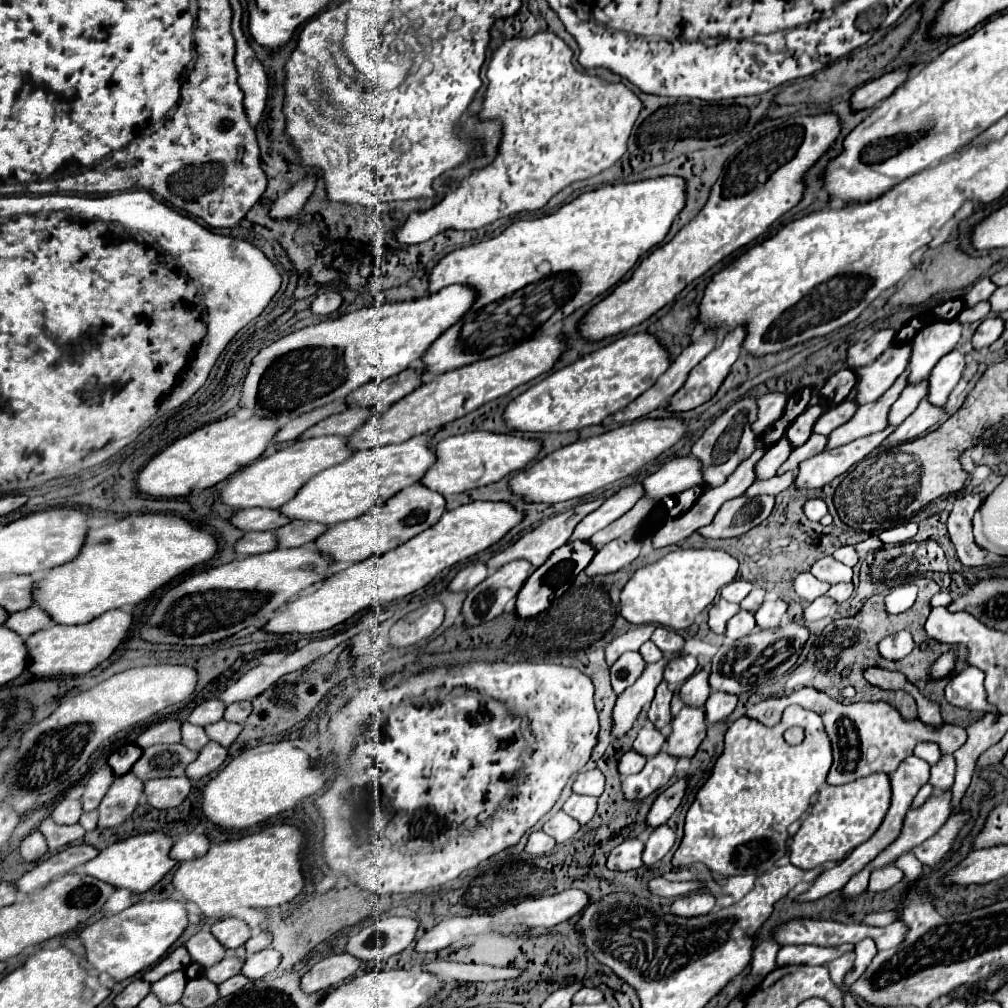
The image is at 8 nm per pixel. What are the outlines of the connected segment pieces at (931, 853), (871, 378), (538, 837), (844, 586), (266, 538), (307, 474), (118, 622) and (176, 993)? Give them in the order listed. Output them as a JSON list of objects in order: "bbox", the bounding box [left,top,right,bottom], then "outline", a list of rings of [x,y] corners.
[{"bbox":[911,811,971,867],"outline":[[[957,811],[957,813],[951,813],[951,817],[947,819],[945,827],[939,829],[939,833],[933,837],[933,839],[927,839],[923,845],[911,849],[911,853],[923,863],[923,865],[929,865],[929,867],[935,867],[939,865],[945,855],[951,851],[955,839],[957,839],[957,833],[961,831],[961,827],[967,823],[971,815],[967,811]]]},{"bbox":[853,343,911,405],"outline":[[[893,343],[877,361],[859,367],[855,371],[857,385],[853,389],[853,399],[859,401],[859,405],[879,399],[893,385],[893,381],[907,369],[909,355],[911,347],[907,343],[903,345]]]},{"bbox":[525,831,555,855],"outline":[[[533,831],[529,835],[529,839],[527,839],[525,851],[531,853],[531,855],[543,855],[543,853],[549,853],[553,847],[555,847],[555,839],[553,837],[549,837],[543,831]]]},{"bbox":[827,583,853,605],"outline":[[[839,583],[839,585],[835,585],[835,587],[831,587],[831,589],[827,591],[827,595],[829,595],[833,601],[837,601],[837,605],[843,603],[843,601],[847,601],[847,599],[851,597],[851,593],[853,593],[853,583]]]},{"bbox":[235,531,277,555],"outline":[[[249,531],[235,545],[235,551],[241,555],[257,555],[273,549],[277,549],[275,531]]]},{"bbox":[221,435,353,509],"outline":[[[323,435],[323,437],[305,439],[305,441],[297,439],[289,447],[279,449],[269,457],[261,457],[255,463],[241,469],[239,473],[235,473],[227,481],[221,499],[223,499],[223,503],[227,503],[231,507],[239,507],[239,509],[247,509],[247,507],[279,509],[281,505],[285,505],[289,499],[293,499],[297,495],[297,491],[303,487],[303,483],[307,483],[317,473],[321,473],[337,463],[343,463],[351,455],[353,455],[353,451],[349,449],[349,437],[343,437],[343,435]]]},{"bbox":[27,609,133,677],"outline":[[[115,609],[83,625],[51,625],[33,633],[27,639],[29,645],[29,671],[35,677],[59,677],[59,675],[81,675],[95,669],[99,663],[111,657],[111,653],[127,637],[133,623],[133,615]]]},{"bbox":[151,971,187,1005],"outline":[[[173,971],[171,975],[165,975],[163,979],[155,981],[151,985],[151,993],[157,995],[157,999],[163,1005],[169,1005],[169,1003],[177,1003],[181,999],[185,985],[187,985],[185,973],[183,971]]]}]

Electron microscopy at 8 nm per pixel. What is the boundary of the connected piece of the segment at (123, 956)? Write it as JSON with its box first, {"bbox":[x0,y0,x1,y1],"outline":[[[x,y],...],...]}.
{"bbox":[81,901,189,981],"outline":[[[141,901],[117,915],[107,915],[87,925],[81,933],[81,939],[87,949],[87,961],[97,971],[107,971],[115,981],[123,981],[159,961],[181,937],[187,925],[189,919],[183,901]]]}

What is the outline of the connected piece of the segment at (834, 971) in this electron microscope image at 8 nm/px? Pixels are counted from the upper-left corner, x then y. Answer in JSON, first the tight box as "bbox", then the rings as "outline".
{"bbox":[825,953,855,989],"outline":[[[845,953],[843,957],[839,957],[839,959],[833,959],[831,963],[827,963],[827,965],[825,965],[825,967],[829,969],[829,973],[831,973],[831,979],[833,979],[833,983],[835,983],[839,989],[843,989],[845,973],[853,969],[853,961],[855,961],[855,953]]]}

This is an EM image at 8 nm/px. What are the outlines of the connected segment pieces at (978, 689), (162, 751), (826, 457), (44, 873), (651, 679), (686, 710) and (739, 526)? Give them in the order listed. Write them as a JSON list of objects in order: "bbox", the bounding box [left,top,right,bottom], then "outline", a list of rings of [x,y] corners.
[{"bbox":[945,667,1001,715],"outline":[[[967,667],[961,673],[955,673],[949,677],[949,683],[945,687],[945,697],[951,705],[969,709],[969,711],[985,711],[993,715],[1001,715],[995,705],[987,701],[985,687],[983,687],[985,673],[977,667]]]},{"bbox":[133,743,197,781],"outline":[[[183,743],[175,745],[155,745],[147,747],[141,759],[133,765],[133,773],[141,781],[157,777],[177,777],[185,775],[185,767],[197,759],[197,753],[187,749]]]},{"bbox":[793,427,895,489],"outline":[[[887,427],[881,433],[873,433],[867,437],[859,437],[843,447],[823,451],[799,465],[799,473],[793,481],[797,489],[817,489],[827,483],[831,483],[835,477],[849,471],[855,463],[859,463],[863,457],[869,455],[875,447],[883,443],[883,439],[893,431],[895,427]]]},{"bbox":[15,845,99,893],"outline":[[[73,845],[67,847],[65,851],[45,859],[43,863],[39,863],[37,867],[33,867],[29,873],[25,873],[15,885],[21,893],[31,893],[43,885],[47,885],[49,881],[53,881],[55,877],[61,877],[69,871],[73,871],[75,867],[91,861],[93,857],[97,857],[99,851],[91,845]]]},{"bbox":[613,655,673,737],"outline":[[[665,655],[661,661],[647,665],[643,675],[635,681],[635,685],[625,689],[617,697],[617,703],[613,709],[613,723],[615,723],[613,725],[613,737],[625,735],[633,727],[641,707],[645,703],[651,703],[651,699],[655,695],[655,687],[663,679],[663,669],[665,669],[667,661],[671,661],[671,659],[673,659],[673,655]]]},{"bbox":[667,707,705,757],"outline":[[[683,707],[673,719],[673,731],[667,737],[667,753],[671,757],[693,757],[705,739],[705,711],[699,707]]]},{"bbox":[699,495,775,539],"outline":[[[769,495],[759,497],[735,497],[727,501],[719,513],[715,515],[715,521],[711,525],[705,525],[699,529],[703,537],[709,539],[723,539],[723,537],[739,537],[753,529],[755,525],[763,523],[771,509],[775,505],[775,499]]]}]

